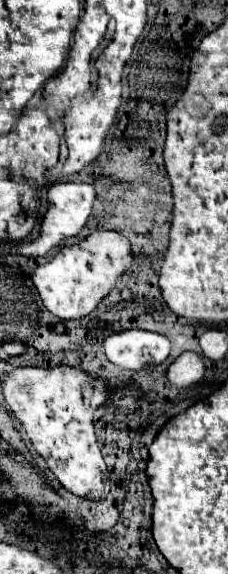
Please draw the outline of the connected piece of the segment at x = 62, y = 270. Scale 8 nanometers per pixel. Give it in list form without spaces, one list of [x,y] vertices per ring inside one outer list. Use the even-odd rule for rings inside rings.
[[[94,231],[88,239],[66,245],[58,255],[46,263],[38,265],[32,273],[32,281],[44,301],[44,307],[62,321],[82,319],[90,315],[98,303],[114,289],[114,283],[122,279],[126,269],[134,263],[134,253],[130,241],[118,231]]]

